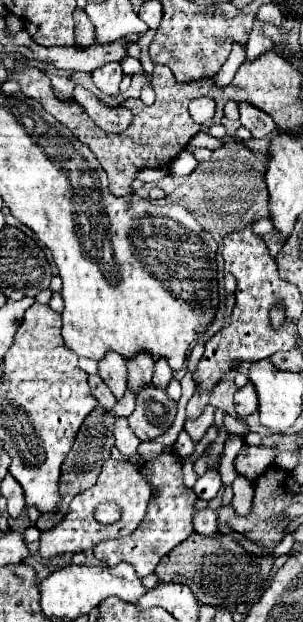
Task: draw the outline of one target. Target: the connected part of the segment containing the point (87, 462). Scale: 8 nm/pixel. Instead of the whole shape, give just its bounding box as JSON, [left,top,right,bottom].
[36,407,114,531]

